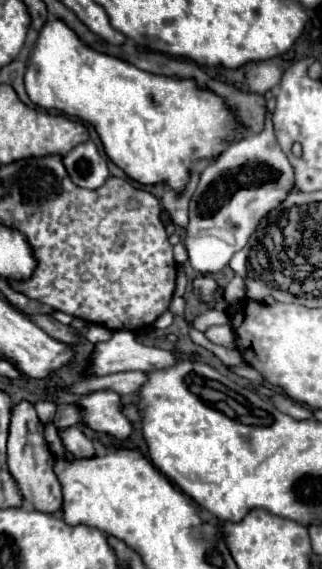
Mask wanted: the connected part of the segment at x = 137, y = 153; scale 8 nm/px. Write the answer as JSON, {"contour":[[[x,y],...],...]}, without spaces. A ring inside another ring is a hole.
{"contour":[[[49,20],[39,32],[29,56],[25,88],[31,102],[35,102],[37,106],[59,110],[93,124],[105,146],[107,156],[139,184],[157,184],[167,180],[169,184],[175,184],[175,188],[183,188],[183,180],[187,180],[191,164],[213,160],[215,156],[219,156],[225,142],[233,142],[235,138],[245,136],[245,128],[235,124],[235,118],[227,110],[223,98],[219,98],[211,90],[201,90],[193,80],[155,76],[119,58],[99,54],[85,46],[77,38],[77,34],[69,30],[61,20]]]}

